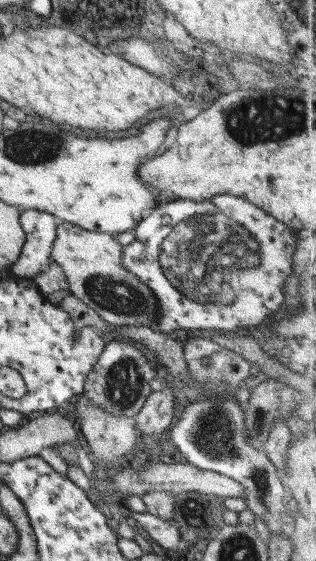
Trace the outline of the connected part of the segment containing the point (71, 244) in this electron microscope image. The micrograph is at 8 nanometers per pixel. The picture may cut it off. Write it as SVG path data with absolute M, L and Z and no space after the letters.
M60 221L50 259L63 270L72 295L114 326L134 325L158 329L158 301L141 280L122 266L124 246L114 235L87 231L78 225Z

